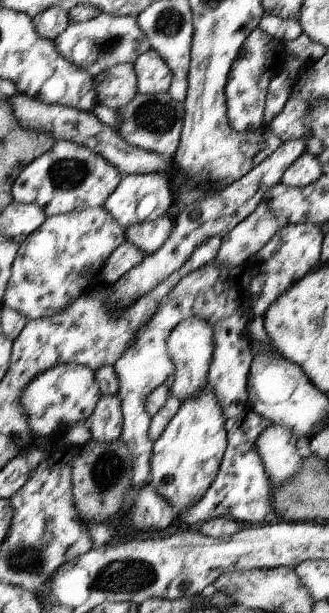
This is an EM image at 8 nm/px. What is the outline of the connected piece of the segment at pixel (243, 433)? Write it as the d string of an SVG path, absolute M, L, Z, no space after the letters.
M246 408L235 418L228 418L225 421L227 446L213 484L195 506L189 506L187 510L179 512L176 518L181 522L187 522L189 526L219 517L235 520L242 526L259 526L274 521L275 502L271 498L273 490L267 480L262 459L253 448L257 436L261 436L263 430L269 428L271 424L272 422L259 416L251 408Z

